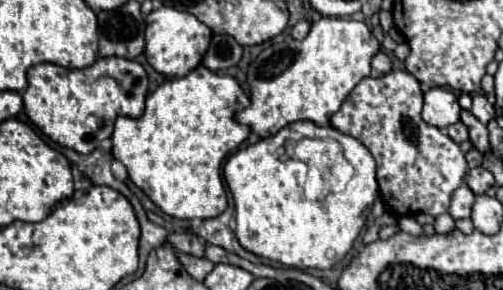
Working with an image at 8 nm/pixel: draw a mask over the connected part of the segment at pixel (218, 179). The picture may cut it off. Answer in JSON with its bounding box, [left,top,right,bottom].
[112,65,250,219]

